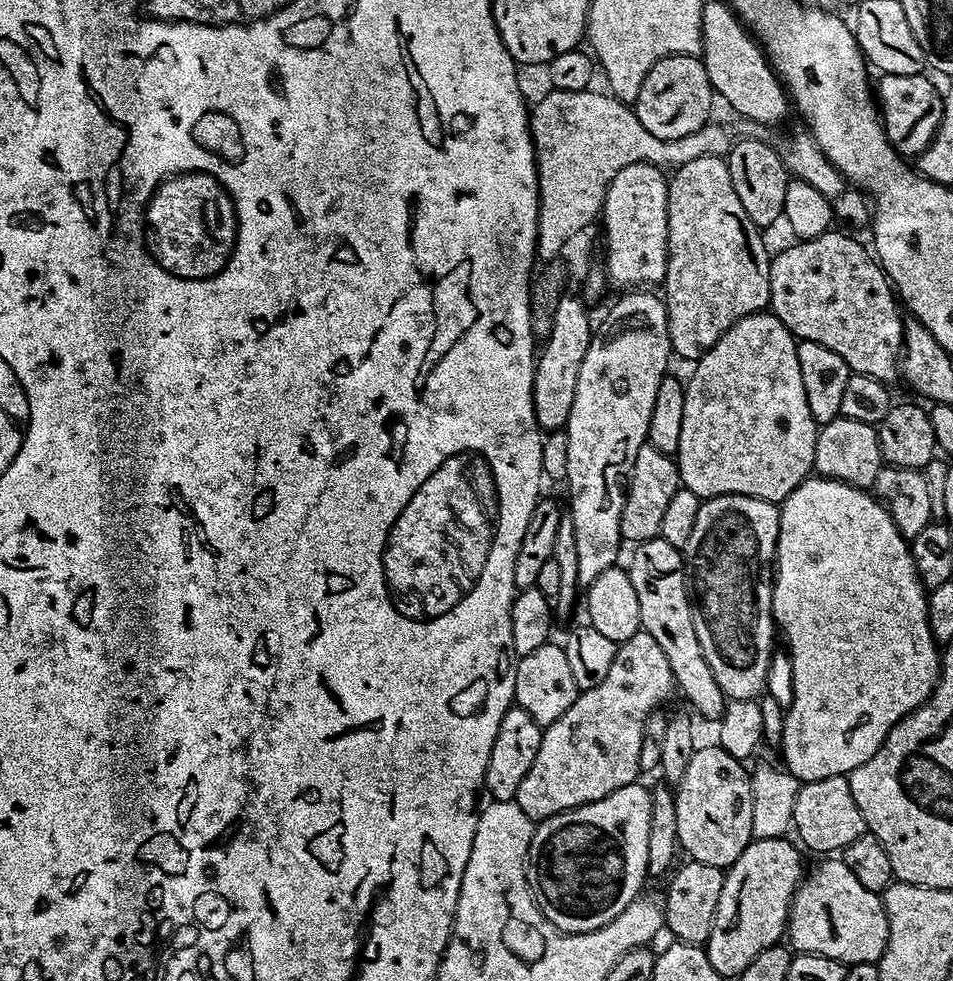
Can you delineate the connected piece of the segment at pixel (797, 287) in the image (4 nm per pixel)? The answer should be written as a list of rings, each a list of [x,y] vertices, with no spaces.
[[[829,230],[812,240],[792,242],[777,256],[775,253],[770,266],[770,311],[790,329],[797,341],[818,342],[818,346],[834,350],[834,354],[846,362],[849,373],[892,382],[901,367],[905,317],[900,316],[902,308],[898,297],[875,255],[856,240],[859,239],[855,235],[843,230]]]

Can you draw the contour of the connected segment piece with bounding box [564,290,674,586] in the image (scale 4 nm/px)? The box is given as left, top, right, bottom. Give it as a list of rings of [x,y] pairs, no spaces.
[[[628,290],[616,300],[616,305],[604,316],[604,321],[599,321],[598,327],[593,331],[592,341],[586,350],[586,358],[582,358],[582,370],[578,370],[578,387],[574,390],[574,406],[570,406],[570,418],[566,435],[568,445],[564,448],[564,472],[568,475],[568,496],[572,499],[572,529],[574,530],[574,546],[578,546],[578,582],[587,586],[602,574],[602,570],[610,570],[617,567],[620,556],[620,544],[622,537],[620,527],[622,526],[622,506],[624,505],[624,493],[628,490],[628,478],[632,475],[634,458],[638,458],[638,450],[644,445],[648,438],[648,427],[650,426],[650,413],[654,411],[654,397],[658,395],[658,386],[662,378],[669,371],[668,359],[673,359],[674,353],[670,334],[668,333],[668,308],[659,295],[656,296],[652,290]]]

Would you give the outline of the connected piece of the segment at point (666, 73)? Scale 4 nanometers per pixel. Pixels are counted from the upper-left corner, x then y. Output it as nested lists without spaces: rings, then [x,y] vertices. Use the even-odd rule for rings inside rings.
[[[665,54],[646,74],[642,90],[638,90],[638,98],[634,101],[634,111],[638,122],[642,122],[654,138],[677,140],[709,123],[712,100],[712,83],[699,55]]]

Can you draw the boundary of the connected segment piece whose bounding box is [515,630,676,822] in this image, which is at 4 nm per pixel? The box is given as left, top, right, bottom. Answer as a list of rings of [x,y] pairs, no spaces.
[[[643,630],[636,632],[634,638],[630,638],[625,644],[617,647],[610,670],[607,671],[602,682],[598,682],[592,689],[581,691],[576,697],[574,706],[570,706],[570,710],[566,710],[566,714],[562,714],[562,718],[558,718],[558,722],[547,725],[543,729],[544,737],[538,746],[538,758],[534,758],[534,766],[530,766],[530,774],[526,774],[526,778],[522,778],[522,786],[518,786],[518,794],[515,798],[516,804],[532,821],[539,822],[559,812],[565,812],[590,802],[598,802],[602,798],[606,798],[606,794],[614,794],[614,790],[622,790],[622,786],[637,783],[638,777],[641,775],[639,770],[639,751],[642,747],[642,732],[646,718],[651,712],[655,712],[664,704],[662,703],[663,700],[670,699],[672,692],[674,696],[675,688],[676,675],[670,670],[670,662],[666,660],[666,654],[662,651],[662,646],[658,646],[658,642],[654,642],[654,638],[650,638],[648,632]]]

